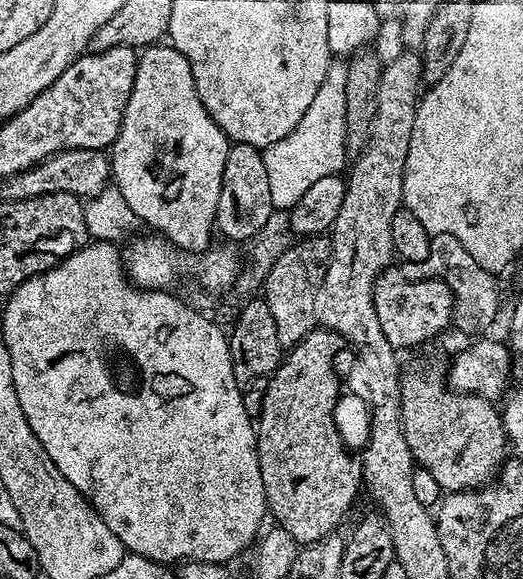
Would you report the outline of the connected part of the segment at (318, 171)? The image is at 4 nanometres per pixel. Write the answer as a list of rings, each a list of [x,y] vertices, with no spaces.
[[[332,61],[325,72],[325,80],[321,80],[321,88],[317,88],[317,96],[313,96],[313,104],[309,104],[305,116],[301,116],[301,124],[297,124],[285,140],[277,140],[277,144],[263,150],[265,172],[269,172],[269,196],[273,196],[276,211],[290,211],[297,200],[313,188],[316,180],[339,174],[342,166],[348,165],[345,140],[346,72],[346,61]]]

